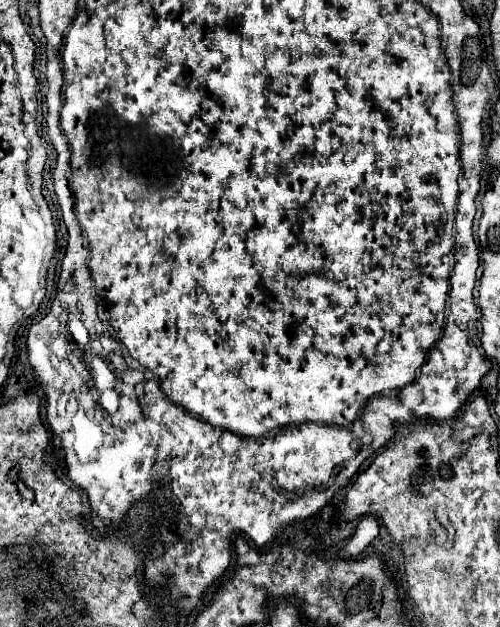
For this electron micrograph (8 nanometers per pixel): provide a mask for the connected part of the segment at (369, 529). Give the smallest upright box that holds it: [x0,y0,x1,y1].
[347,516,379,558]

